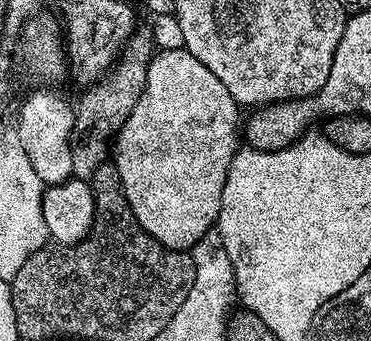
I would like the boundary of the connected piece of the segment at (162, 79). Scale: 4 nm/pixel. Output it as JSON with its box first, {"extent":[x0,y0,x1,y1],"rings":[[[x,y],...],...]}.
{"extent":[112,50,240,252],"rings":[[[159,50],[146,70],[144,89],[136,109],[118,130],[112,144],[112,166],[120,179],[122,192],[144,233],[173,251],[189,252],[209,231],[215,230],[220,213],[220,197],[224,181],[232,165],[232,157],[240,150],[238,143],[238,111],[240,105],[224,89],[224,81],[200,65],[192,53]]]}

